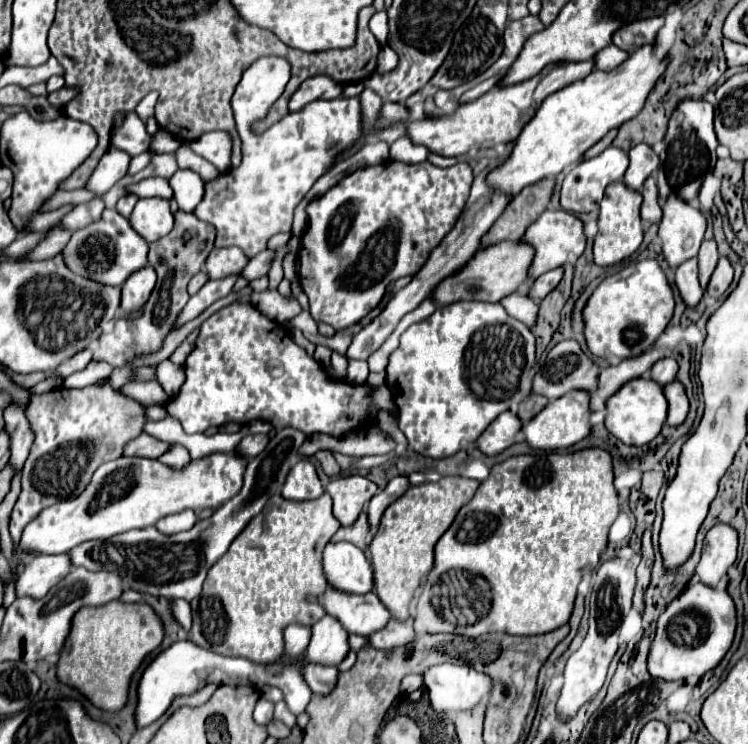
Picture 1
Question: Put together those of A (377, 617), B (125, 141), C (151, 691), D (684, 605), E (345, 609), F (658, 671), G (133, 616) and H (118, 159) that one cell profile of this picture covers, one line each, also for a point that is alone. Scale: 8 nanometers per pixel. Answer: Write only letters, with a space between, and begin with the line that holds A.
A E
B
C
D F
G
H

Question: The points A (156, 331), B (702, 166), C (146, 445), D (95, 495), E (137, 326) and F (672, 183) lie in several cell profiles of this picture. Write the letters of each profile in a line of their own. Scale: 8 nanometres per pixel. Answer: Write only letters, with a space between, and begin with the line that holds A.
A E
B F
C
D

